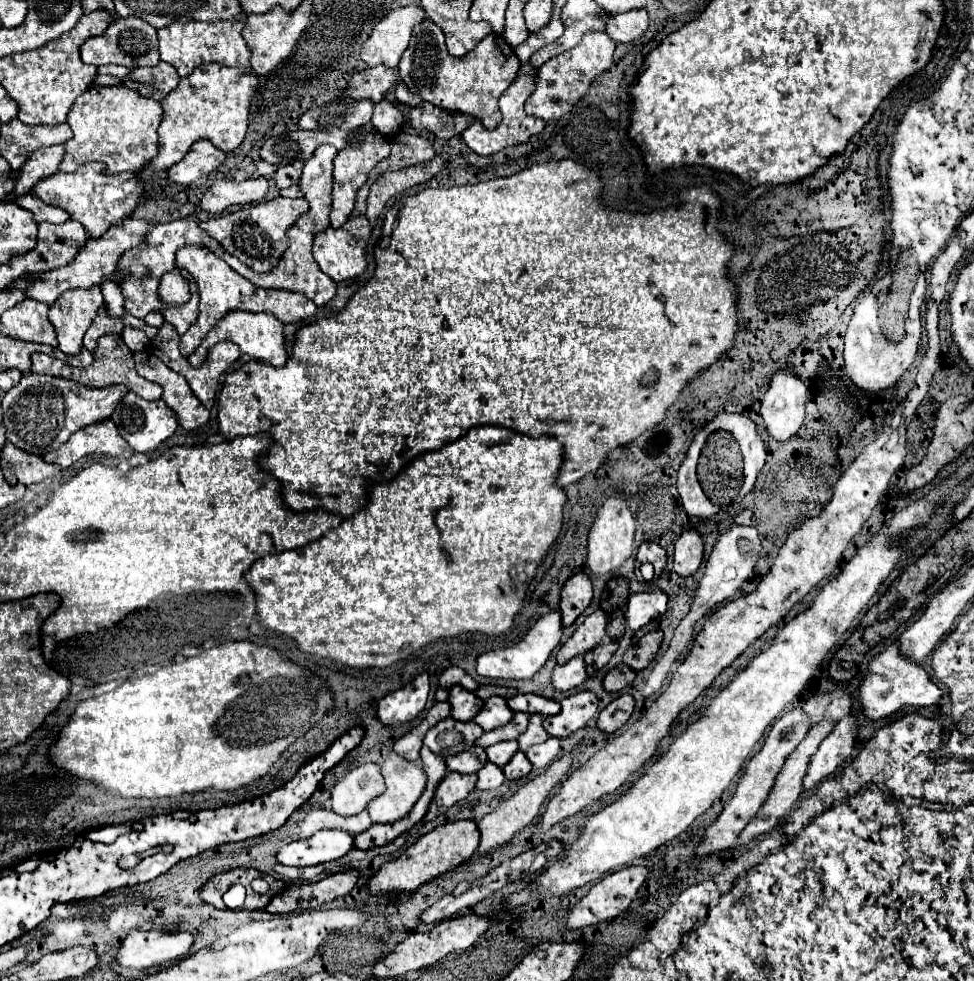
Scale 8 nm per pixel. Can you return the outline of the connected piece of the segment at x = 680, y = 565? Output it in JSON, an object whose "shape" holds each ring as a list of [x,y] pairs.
{"shape":[[[684,527],[674,543],[674,571],[682,577],[696,573],[702,561],[702,549],[702,535],[696,531],[696,527]]]}

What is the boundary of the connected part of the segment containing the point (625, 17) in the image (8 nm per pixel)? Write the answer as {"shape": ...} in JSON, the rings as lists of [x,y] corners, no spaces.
{"shape":[[[634,9],[626,13],[614,13],[608,17],[606,33],[616,43],[628,43],[640,37],[648,29],[648,13],[646,9]]]}

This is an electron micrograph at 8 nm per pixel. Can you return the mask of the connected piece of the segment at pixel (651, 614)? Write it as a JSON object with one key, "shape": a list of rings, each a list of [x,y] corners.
{"shape":[[[662,589],[630,595],[626,605],[626,623],[630,629],[638,631],[642,625],[660,617],[666,611],[668,595]]]}

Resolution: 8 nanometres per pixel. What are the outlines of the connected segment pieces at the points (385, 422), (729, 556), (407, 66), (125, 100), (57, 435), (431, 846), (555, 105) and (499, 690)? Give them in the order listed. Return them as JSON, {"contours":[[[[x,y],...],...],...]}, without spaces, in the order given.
{"contours":[[[[564,159],[558,163],[534,165],[512,177],[450,189],[428,187],[418,195],[400,197],[386,213],[382,237],[374,247],[374,277],[352,295],[340,313],[302,325],[294,335],[292,359],[288,359],[284,367],[248,361],[226,377],[218,395],[218,433],[224,439],[260,433],[272,439],[268,453],[258,457],[258,465],[278,479],[284,505],[296,513],[326,509],[334,515],[350,517],[368,501],[368,485],[360,485],[358,479],[364,483],[368,479],[386,481],[396,477],[396,473],[408,461],[422,455],[422,451],[440,449],[476,425],[500,425],[526,433],[528,437],[554,435],[564,445],[564,461],[556,477],[558,487],[576,483],[586,473],[596,471],[608,451],[634,441],[646,429],[658,425],[674,399],[678,399],[686,381],[732,347],[738,329],[736,291],[726,277],[726,263],[732,257],[732,247],[716,227],[704,225],[706,205],[714,209],[714,205],[720,205],[720,199],[708,187],[690,187],[682,191],[682,205],[676,209],[660,209],[648,215],[624,211],[608,213],[600,207],[600,189],[602,183],[596,171],[588,171]]],[[[730,525],[716,541],[708,561],[706,561],[706,571],[704,571],[704,577],[700,579],[698,583],[698,589],[696,589],[696,595],[694,595],[694,601],[692,601],[692,607],[688,611],[688,615],[680,621],[680,625],[676,627],[674,631],[674,637],[666,649],[666,653],[660,653],[654,661],[654,667],[650,671],[650,677],[646,681],[646,687],[644,687],[644,695],[650,697],[654,695],[656,691],[660,691],[672,663],[680,657],[680,653],[688,647],[690,639],[692,639],[692,631],[694,631],[694,625],[700,617],[704,615],[710,615],[710,611],[714,611],[718,607],[718,603],[722,603],[724,599],[732,597],[736,589],[740,589],[740,585],[746,581],[746,579],[752,579],[754,577],[754,565],[756,561],[760,559],[760,551],[762,551],[762,545],[760,545],[760,537],[758,537],[758,531],[756,527],[744,527],[744,525]]],[[[424,19],[412,29],[412,39],[406,53],[400,59],[404,65],[404,81],[414,89],[424,101],[434,103],[448,111],[468,113],[480,119],[486,129],[494,129],[502,123],[502,113],[498,109],[498,97],[508,89],[508,85],[518,77],[520,61],[514,49],[504,43],[502,35],[490,33],[478,47],[468,51],[464,57],[452,57],[446,49],[444,31],[430,19]]],[[[92,85],[68,113],[68,125],[74,131],[74,137],[66,141],[66,153],[58,165],[60,171],[70,173],[80,163],[100,161],[106,165],[106,173],[136,173],[154,157],[158,151],[158,135],[156,129],[162,121],[162,107],[154,99],[146,99],[136,91],[118,85],[118,87],[102,87]]],[[[24,373],[20,383],[12,387],[2,399],[6,439],[24,451],[46,455],[50,449],[58,449],[62,443],[66,443],[68,437],[80,427],[108,419],[116,403],[126,393],[128,389],[124,385],[90,389],[62,377]]],[[[454,821],[446,825],[438,825],[424,837],[420,837],[414,845],[410,845],[398,859],[382,865],[382,869],[368,881],[372,893],[386,893],[386,891],[414,891],[418,885],[434,879],[440,873],[454,869],[456,865],[464,863],[480,845],[480,831],[476,821]]],[[[590,31],[574,49],[546,61],[546,65],[538,71],[536,91],[526,101],[526,113],[540,117],[544,121],[560,119],[578,103],[580,97],[586,95],[594,77],[612,65],[614,47],[614,41],[610,41],[610,37],[606,37],[604,31]]],[[[482,685],[478,691],[478,697],[484,697],[484,699],[490,699],[490,697],[494,697],[494,695],[506,695],[508,693],[508,689],[506,687],[502,687],[502,685]]]]}

